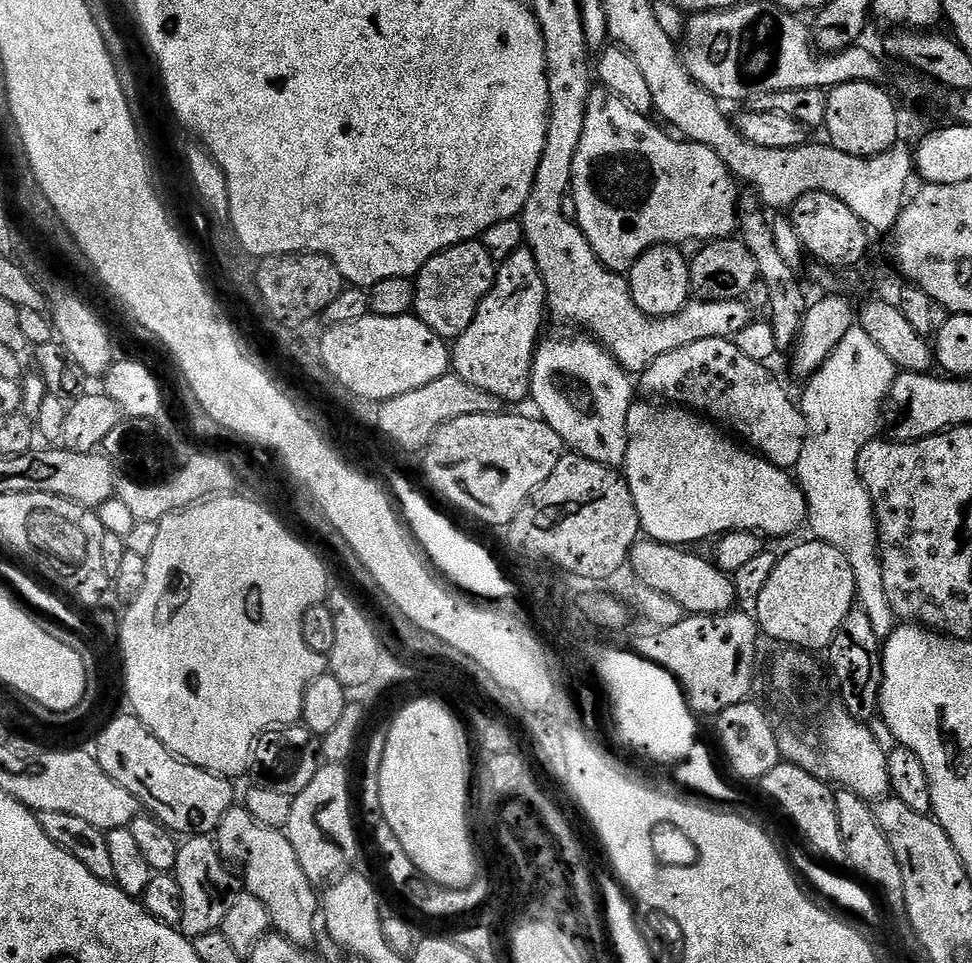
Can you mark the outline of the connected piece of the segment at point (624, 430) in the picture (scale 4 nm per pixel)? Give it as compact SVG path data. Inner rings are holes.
M576 334L573 340L548 340L536 349L532 363L531 403L536 403L539 415L564 439L575 455L585 456L599 464L623 465L628 449L628 415L634 403L634 380L620 367L612 353L595 338Z

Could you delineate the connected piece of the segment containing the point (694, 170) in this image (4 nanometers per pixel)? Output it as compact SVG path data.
M603 86L593 87L586 108L586 126L582 130L582 142L578 142L578 154L574 154L574 174L572 175L572 191L570 193L571 203L576 203L574 219L584 232L584 236L590 242L594 254L606 265L611 272L627 273L632 264L644 253L650 250L655 244L665 242L673 246L684 246L687 240L710 240L729 239L738 228L738 209L742 199L742 192L739 192L737 181L734 179L728 167L718 158L713 148L707 148L701 144L693 144L683 138L677 139L675 135L667 136L665 129L659 123L651 124L648 116L638 114L618 94L614 94L609 88Z

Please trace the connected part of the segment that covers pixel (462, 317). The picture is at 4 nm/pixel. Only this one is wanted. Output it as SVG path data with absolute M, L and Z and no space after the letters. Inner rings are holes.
M468 240L464 244L455 244L430 258L426 266L414 277L416 293L414 294L414 315L434 334L452 342L461 336L474 322L478 306L496 281L497 261L490 258L483 243Z

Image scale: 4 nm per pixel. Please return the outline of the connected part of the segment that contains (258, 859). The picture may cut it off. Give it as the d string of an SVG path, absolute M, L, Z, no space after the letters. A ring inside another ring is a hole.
M234 806L222 814L222 822L218 822L214 839L216 849L225 861L237 860L244 867L243 887L258 898L269 912L271 927L290 942L311 945L316 928L318 932L318 892L306 878L287 835L279 828L262 826L243 806Z

